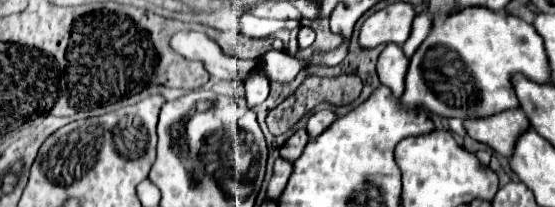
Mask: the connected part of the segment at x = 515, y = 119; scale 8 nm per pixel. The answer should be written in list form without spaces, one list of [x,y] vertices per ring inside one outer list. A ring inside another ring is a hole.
[[[522,109],[504,111],[502,115],[494,115],[494,119],[464,121],[464,125],[472,139],[486,143],[504,157],[510,157],[514,153],[520,135],[530,129],[530,121]]]

